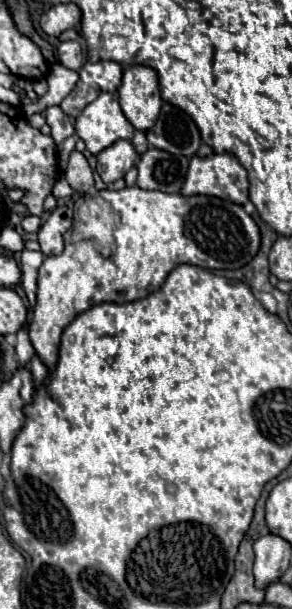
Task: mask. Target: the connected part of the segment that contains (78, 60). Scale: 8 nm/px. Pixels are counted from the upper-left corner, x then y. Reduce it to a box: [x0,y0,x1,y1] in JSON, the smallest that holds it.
[58,41,86,69]

